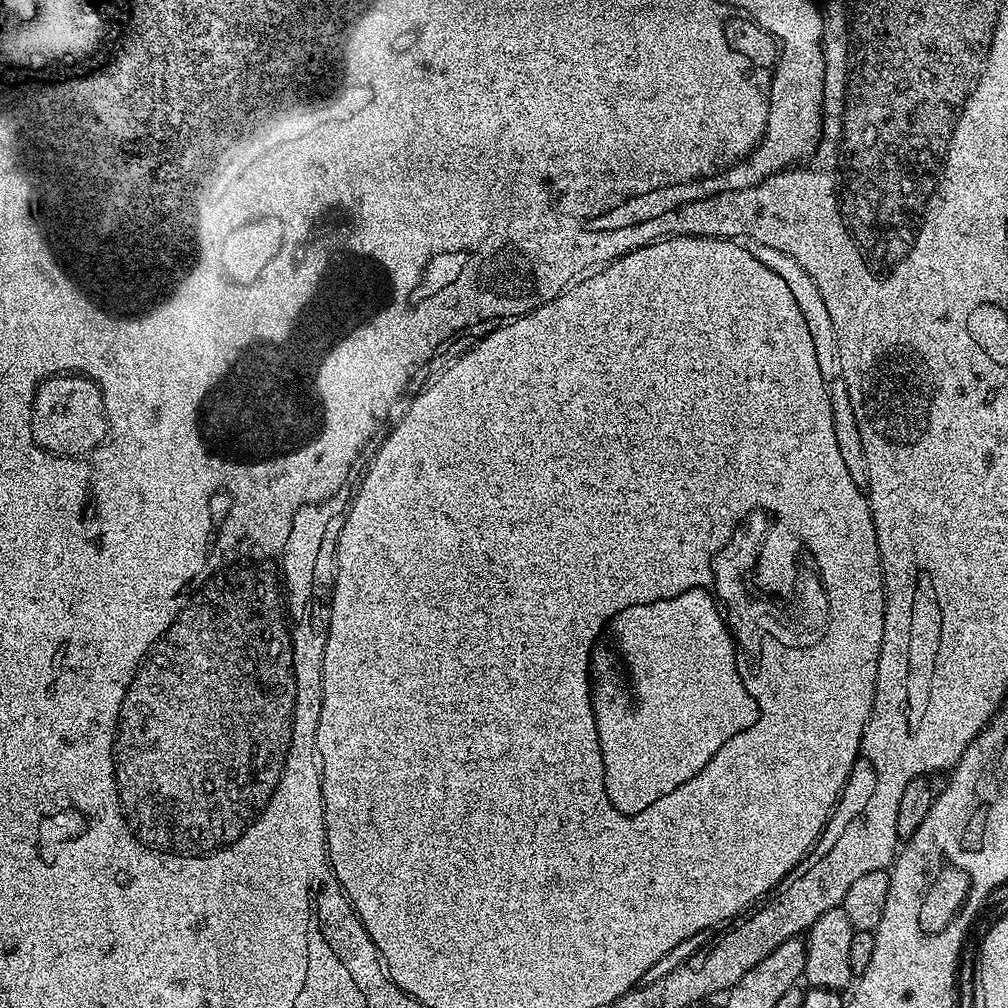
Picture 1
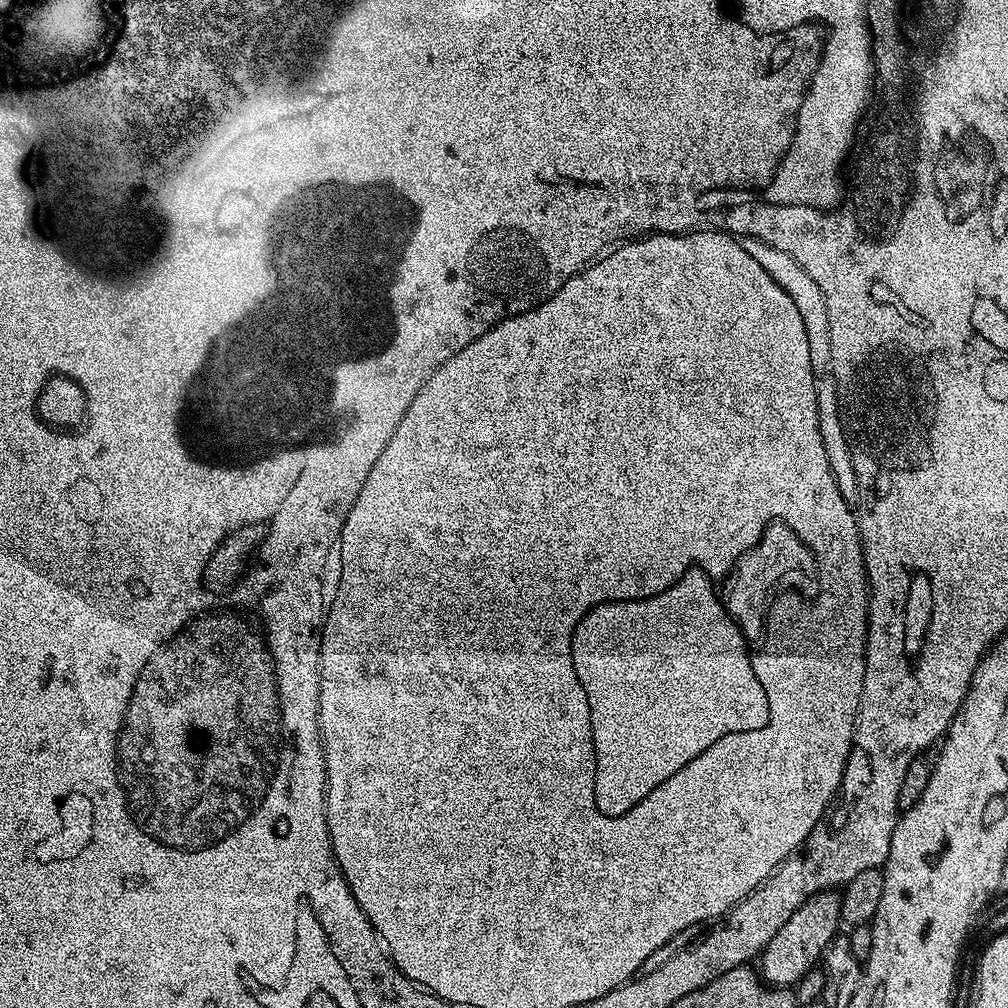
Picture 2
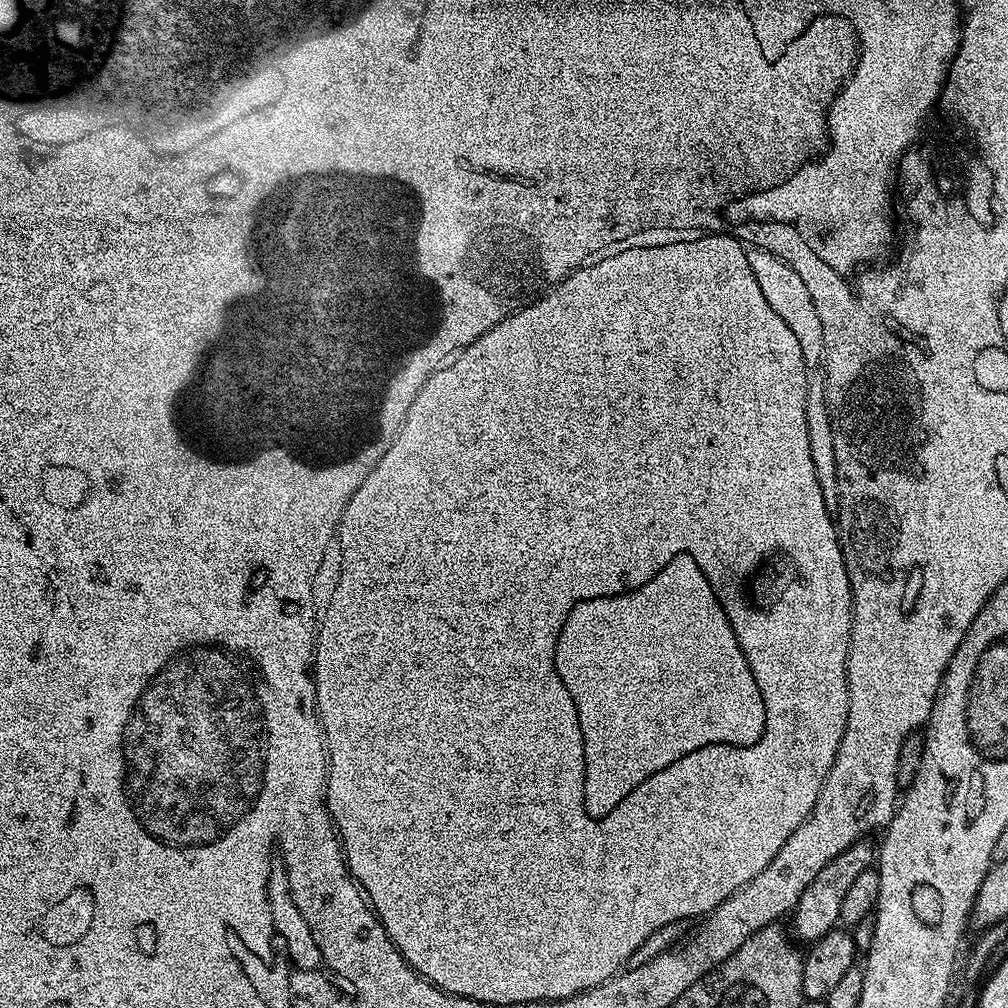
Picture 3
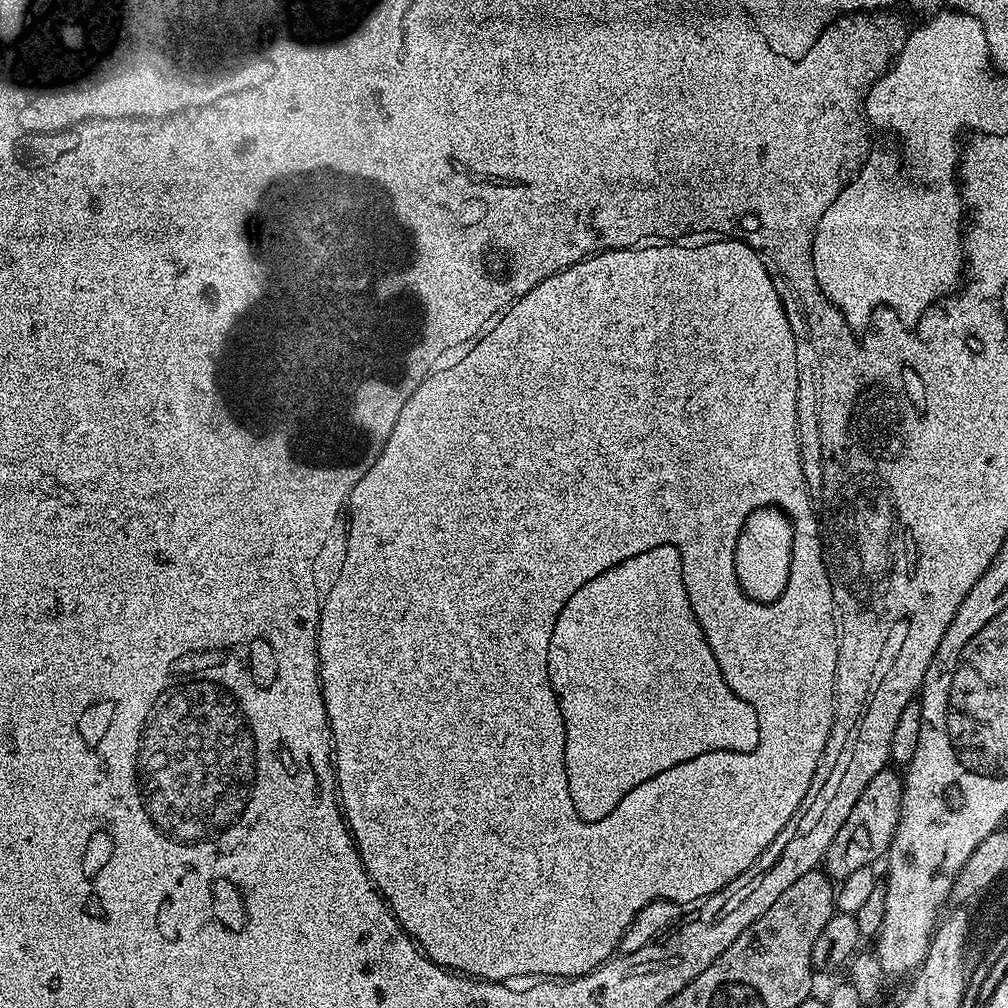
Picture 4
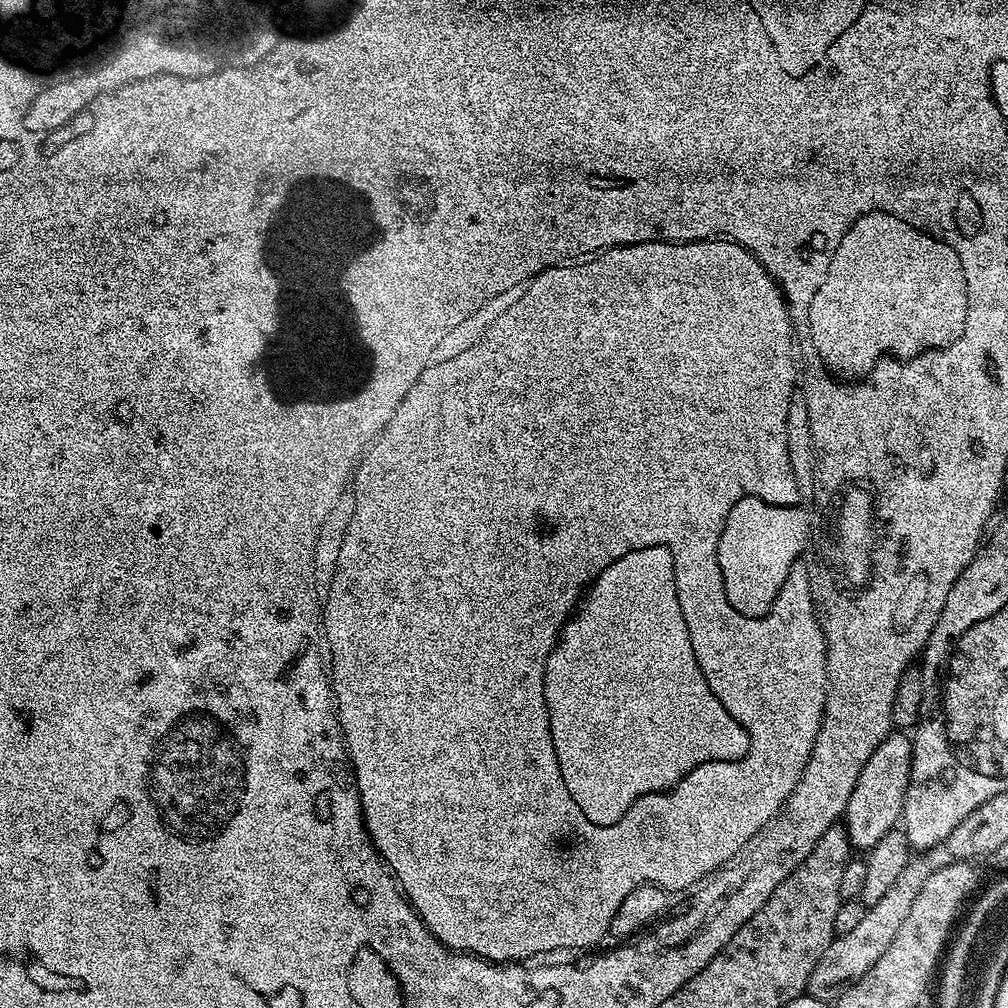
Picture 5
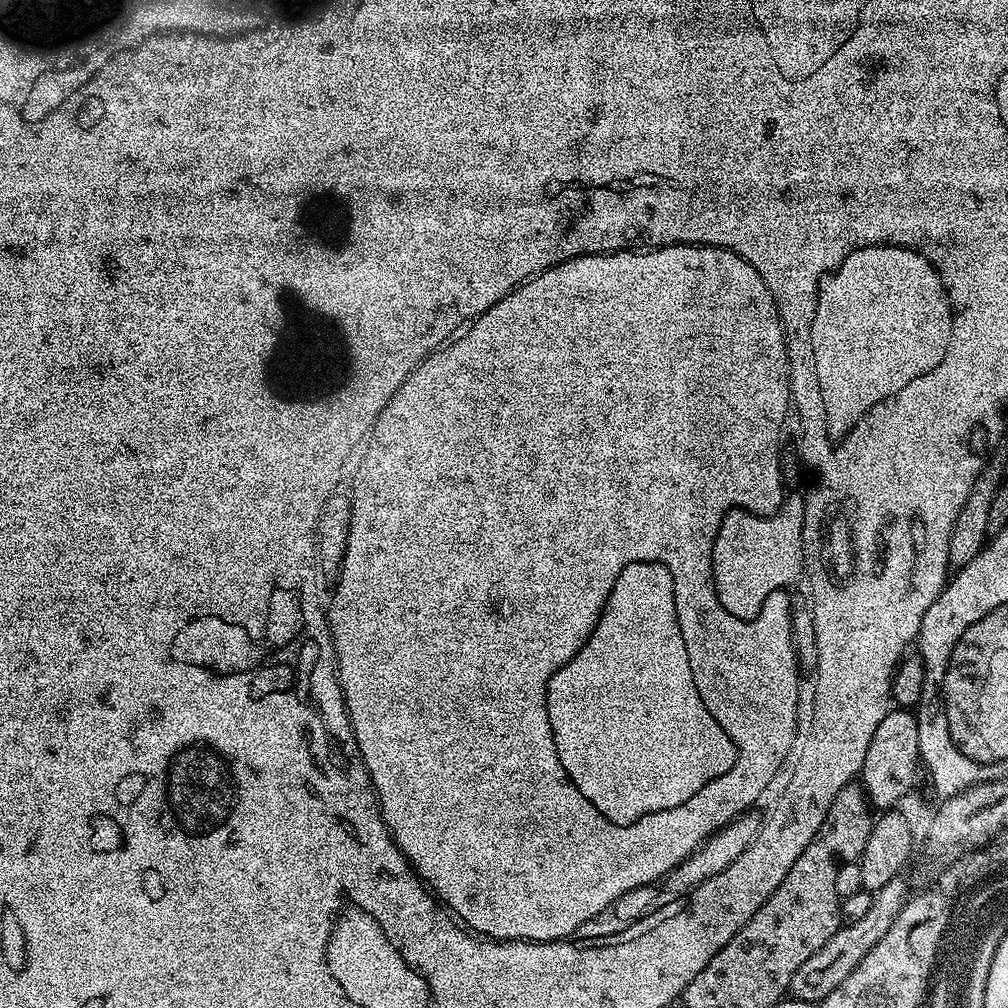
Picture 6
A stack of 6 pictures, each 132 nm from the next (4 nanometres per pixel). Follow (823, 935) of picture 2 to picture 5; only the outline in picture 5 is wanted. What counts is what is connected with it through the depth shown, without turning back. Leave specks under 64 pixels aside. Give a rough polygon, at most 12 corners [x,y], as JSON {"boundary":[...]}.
{"boundary":[[893,730],[858,774],[842,826],[873,848],[901,823],[911,735]]}

